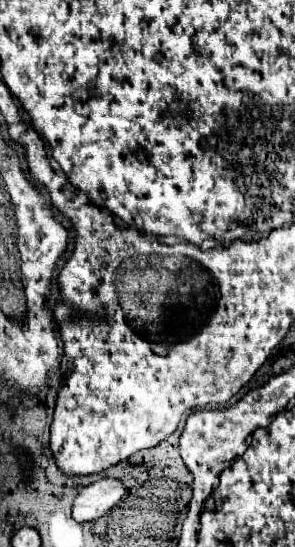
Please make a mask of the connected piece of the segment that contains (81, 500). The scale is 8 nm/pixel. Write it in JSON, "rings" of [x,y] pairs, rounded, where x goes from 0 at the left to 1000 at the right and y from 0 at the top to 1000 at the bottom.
{"rings":[[[349,874],[288,888],[247,921],[247,947],[261,954],[315,954],[376,932],[424,903],[424,888],[397,874]]]}

